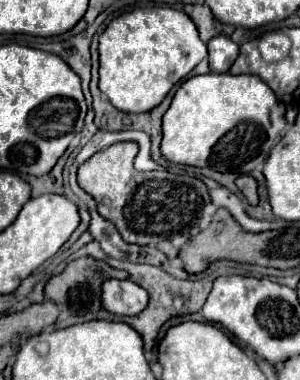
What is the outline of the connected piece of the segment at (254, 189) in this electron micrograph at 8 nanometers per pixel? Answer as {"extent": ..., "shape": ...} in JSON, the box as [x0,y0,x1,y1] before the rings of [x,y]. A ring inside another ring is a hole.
{"extent":[236,176,258,206],"shape":[[[240,176],[238,180],[236,180],[236,184],[238,184],[238,188],[240,188],[240,192],[248,198],[248,202],[252,204],[252,206],[256,206],[258,204],[258,182],[252,178],[252,176]]]}

